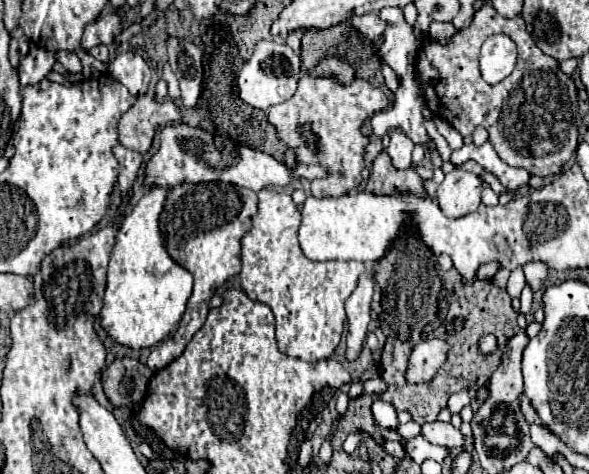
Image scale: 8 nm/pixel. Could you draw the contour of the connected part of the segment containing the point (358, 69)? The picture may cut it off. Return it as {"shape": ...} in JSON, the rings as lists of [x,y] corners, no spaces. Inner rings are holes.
{"shape":[[[342,22],[338,26],[332,26],[332,28],[326,28],[326,30],[316,30],[316,28],[310,28],[304,32],[302,36],[302,52],[300,52],[300,58],[302,58],[302,72],[308,72],[312,70],[322,58],[326,56],[336,56],[336,58],[342,58],[344,62],[348,62],[354,72],[356,72],[356,78],[362,78],[366,82],[370,82],[372,86],[376,88],[382,88],[386,90],[384,86],[384,76],[382,76],[382,70],[380,70],[380,60],[372,48],[372,42],[368,38],[364,38],[358,30],[354,30],[348,22]]]}

